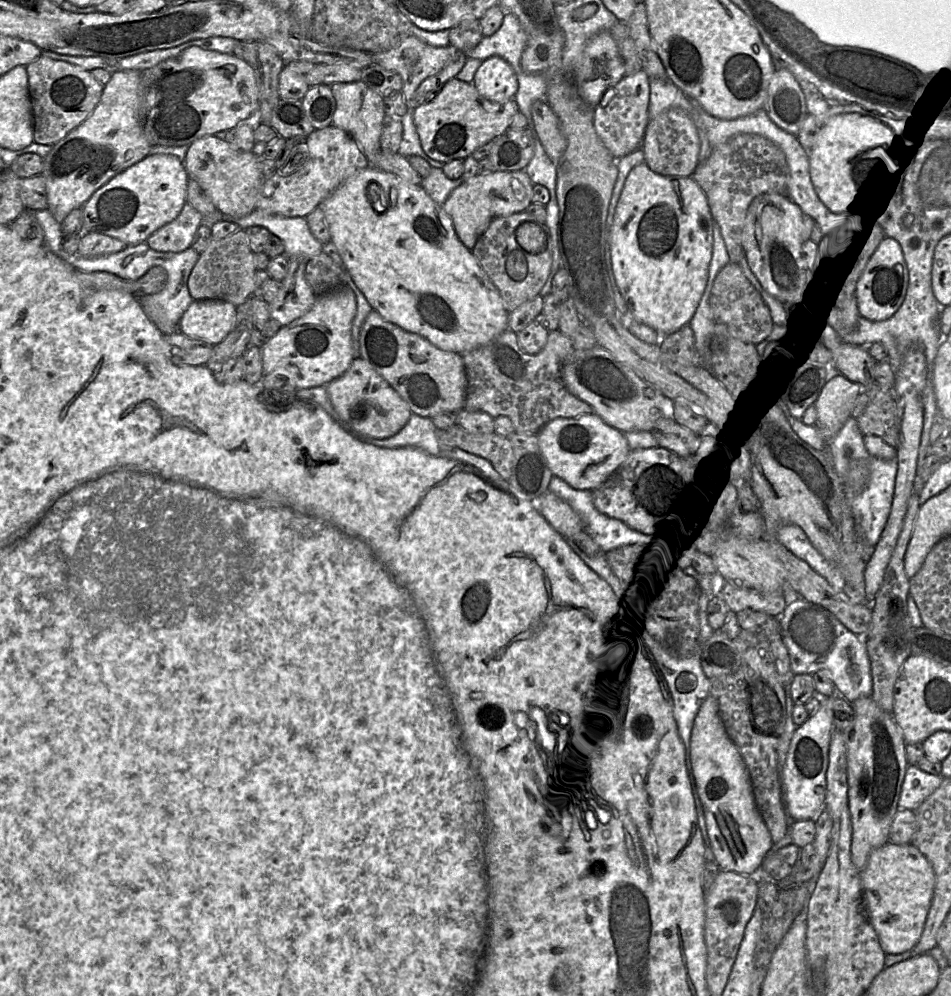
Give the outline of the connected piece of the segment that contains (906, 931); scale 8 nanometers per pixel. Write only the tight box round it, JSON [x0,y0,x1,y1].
[860,842,935,954]

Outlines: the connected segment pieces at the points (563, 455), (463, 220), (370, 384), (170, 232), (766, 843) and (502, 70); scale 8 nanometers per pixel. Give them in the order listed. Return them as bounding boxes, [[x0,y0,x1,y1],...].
[[538,412,631,491],[442,171,534,251],[327,357,412,439],[146,202,203,252],[690,695,773,875],[472,56,519,103]]

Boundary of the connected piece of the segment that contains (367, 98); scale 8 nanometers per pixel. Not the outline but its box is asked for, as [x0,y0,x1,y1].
[331,82,385,165]

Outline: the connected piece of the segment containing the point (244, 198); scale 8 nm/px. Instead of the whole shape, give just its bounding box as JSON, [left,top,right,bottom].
[184,135,265,220]

